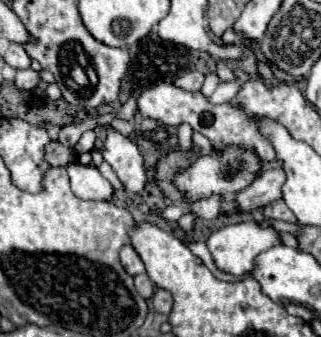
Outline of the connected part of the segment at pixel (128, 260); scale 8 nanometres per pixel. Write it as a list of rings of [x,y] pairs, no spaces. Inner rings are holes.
[[[123,246],[119,256],[121,256],[121,264],[123,264],[123,268],[127,270],[127,274],[137,276],[137,274],[143,274],[143,272],[145,272],[145,266],[143,266],[141,258],[137,256],[137,252],[135,252],[131,246]]]

